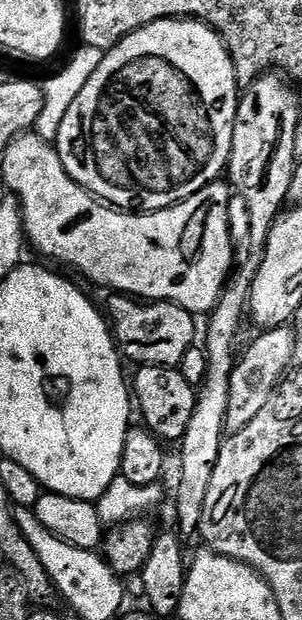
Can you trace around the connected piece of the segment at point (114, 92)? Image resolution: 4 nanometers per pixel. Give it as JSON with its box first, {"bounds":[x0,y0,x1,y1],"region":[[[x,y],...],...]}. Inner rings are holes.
{"bounds":[55,18,239,212],"region":[[[161,18],[157,22],[147,24],[135,32],[131,32],[118,46],[104,51],[104,58],[94,75],[83,85],[83,90],[76,96],[75,102],[66,110],[66,116],[59,126],[55,141],[57,155],[61,157],[63,168],[72,176],[83,189],[89,191],[94,198],[122,212],[152,212],[165,210],[176,202],[186,202],[195,192],[204,186],[218,181],[226,173],[231,156],[233,129],[239,101],[239,83],[233,67],[233,57],[229,54],[225,42],[217,31],[206,26],[200,20],[191,18]]]}

